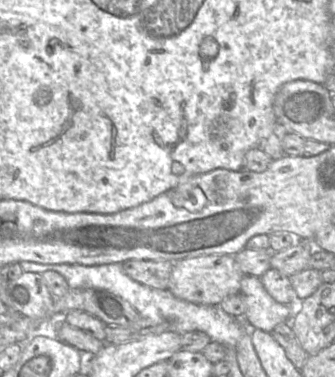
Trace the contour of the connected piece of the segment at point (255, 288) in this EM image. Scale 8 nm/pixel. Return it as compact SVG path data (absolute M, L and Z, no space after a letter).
M244 275L239 293L245 304L245 318L255 329L271 332L279 323L291 322L295 305L274 300L264 288L260 277Z

